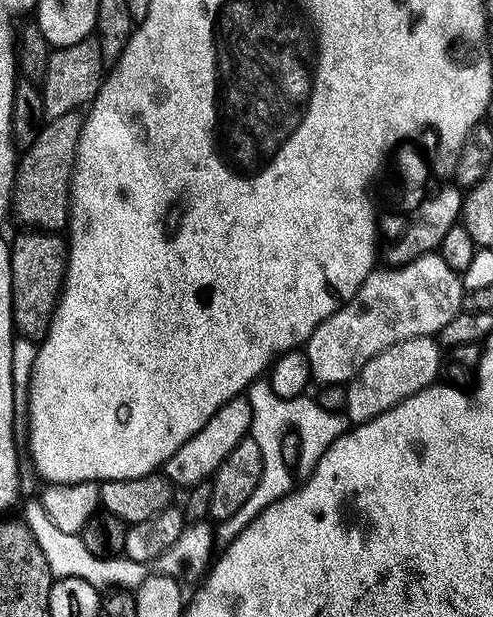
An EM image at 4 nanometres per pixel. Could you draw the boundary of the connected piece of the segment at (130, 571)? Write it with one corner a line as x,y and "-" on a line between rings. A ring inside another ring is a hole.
32,497
32,500
25,505
22,519
23,522
28,524
30,533
34,535
34,541
38,541
38,549
42,549
42,557
46,557
46,565
50,565
53,576
82,577
82,581
90,581
90,585
94,585
97,589
137,589
150,574
149,564
142,561
134,561
123,557
103,559
94,553
90,553
90,549
86,549
86,545
80,540
79,535
62,533
62,529
54,526
54,521
50,521
50,517
46,517
46,509
42,509
39,498

